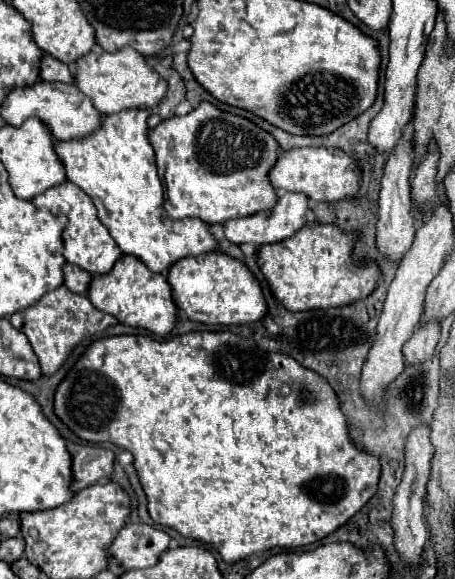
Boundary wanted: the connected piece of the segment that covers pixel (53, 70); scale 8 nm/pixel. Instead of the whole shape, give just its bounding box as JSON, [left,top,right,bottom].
[40,53,74,83]

